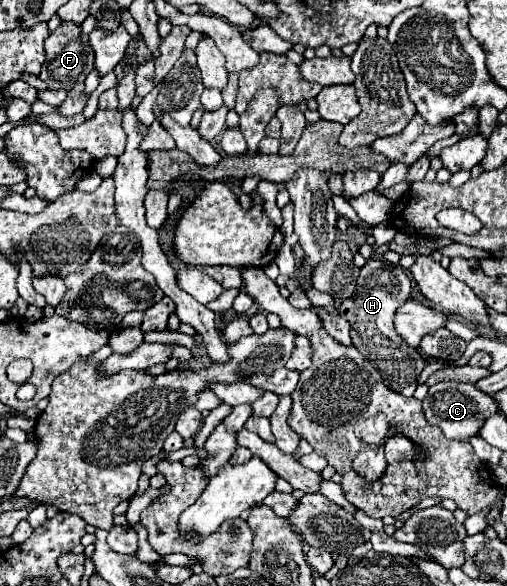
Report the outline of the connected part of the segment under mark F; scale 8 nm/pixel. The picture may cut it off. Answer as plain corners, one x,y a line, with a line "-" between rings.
73,23
59,25
45,41
45,53
47,59
41,67
39,79
47,85
47,89
73,89
77,83
83,83
85,77
93,71
93,49
89,47
87,35
81,35
81,29

